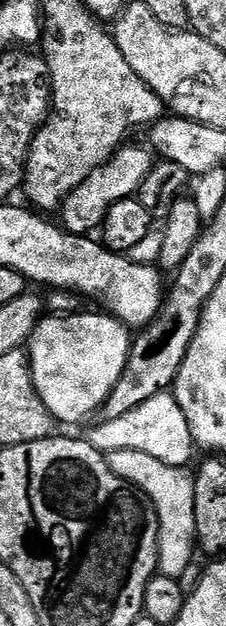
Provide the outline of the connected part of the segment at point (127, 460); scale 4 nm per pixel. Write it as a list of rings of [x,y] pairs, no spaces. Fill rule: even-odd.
[[[116,451],[107,454],[107,459],[116,475],[142,490],[151,499],[160,517],[159,574],[179,580],[186,567],[193,564],[192,555],[196,553],[193,474],[184,467],[172,468],[142,451]]]

